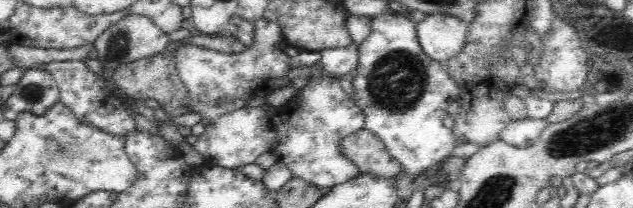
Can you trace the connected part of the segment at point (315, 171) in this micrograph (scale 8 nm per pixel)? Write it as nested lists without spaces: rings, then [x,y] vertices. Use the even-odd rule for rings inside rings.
[[[339,78],[309,79],[310,85],[301,88],[302,98],[293,112],[287,115],[285,129],[274,135],[272,152],[277,160],[291,171],[293,178],[322,189],[331,189],[360,176],[358,167],[341,151],[342,143],[355,132],[365,129],[364,113],[341,89]]]

